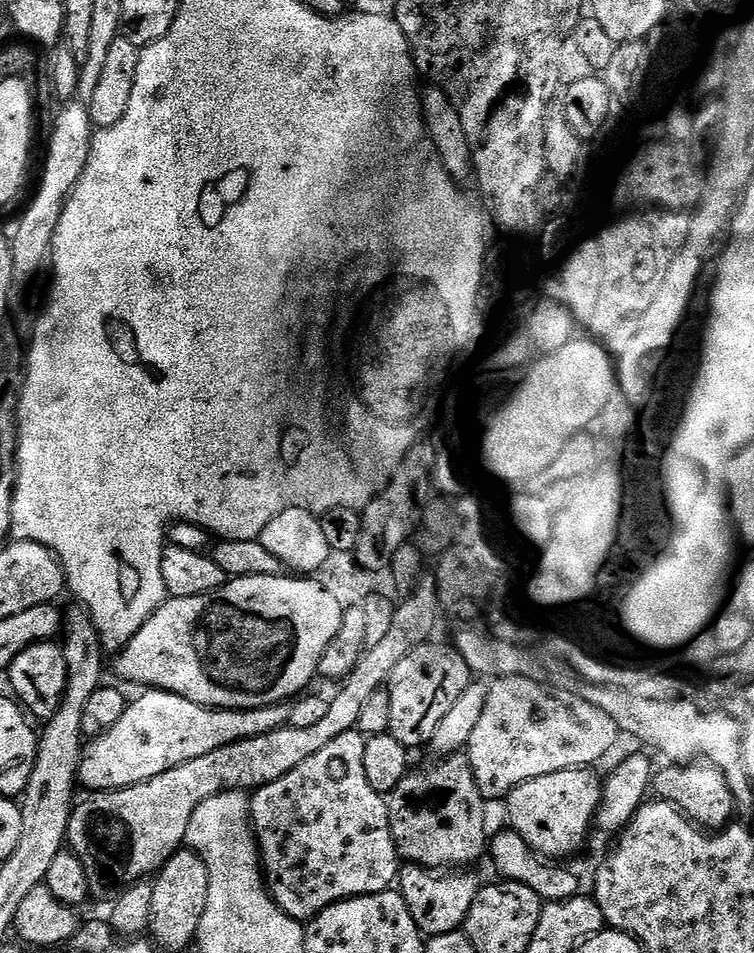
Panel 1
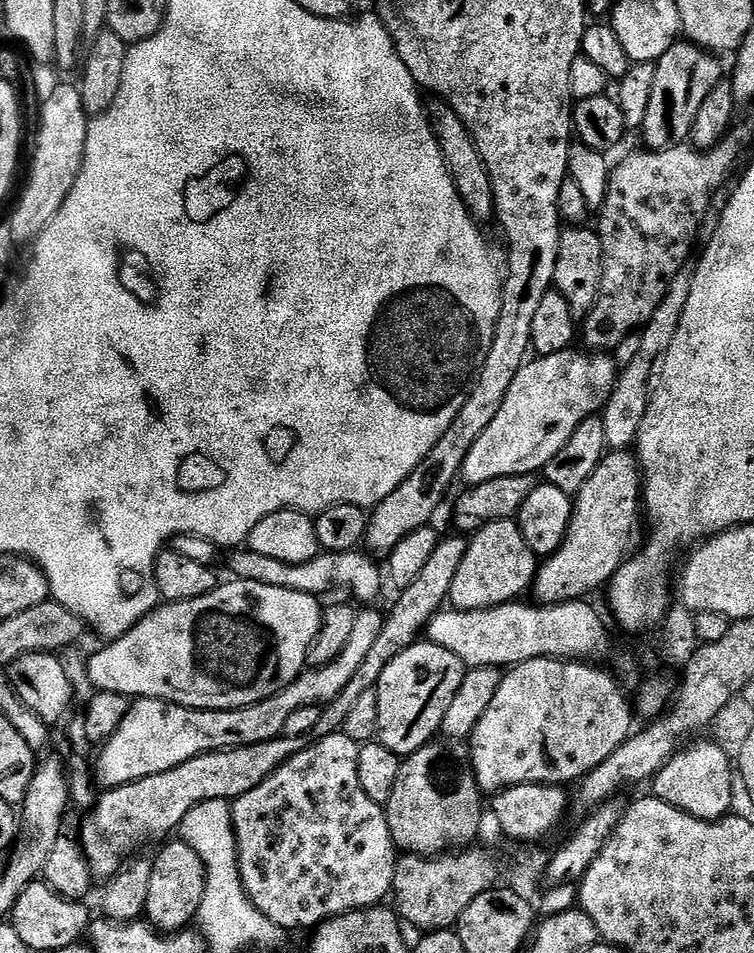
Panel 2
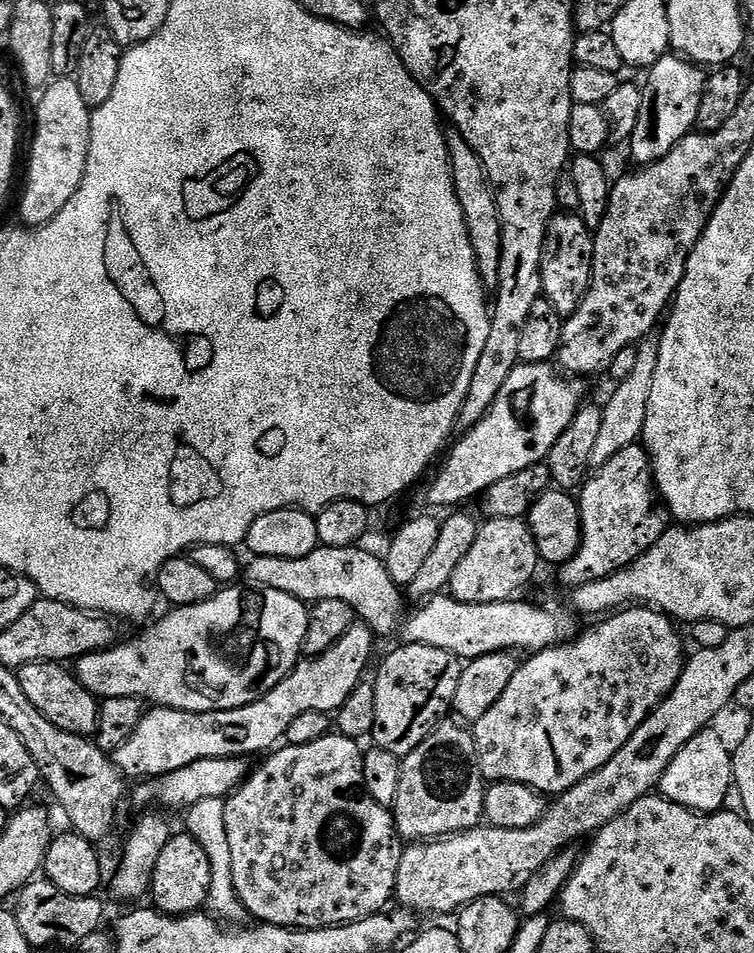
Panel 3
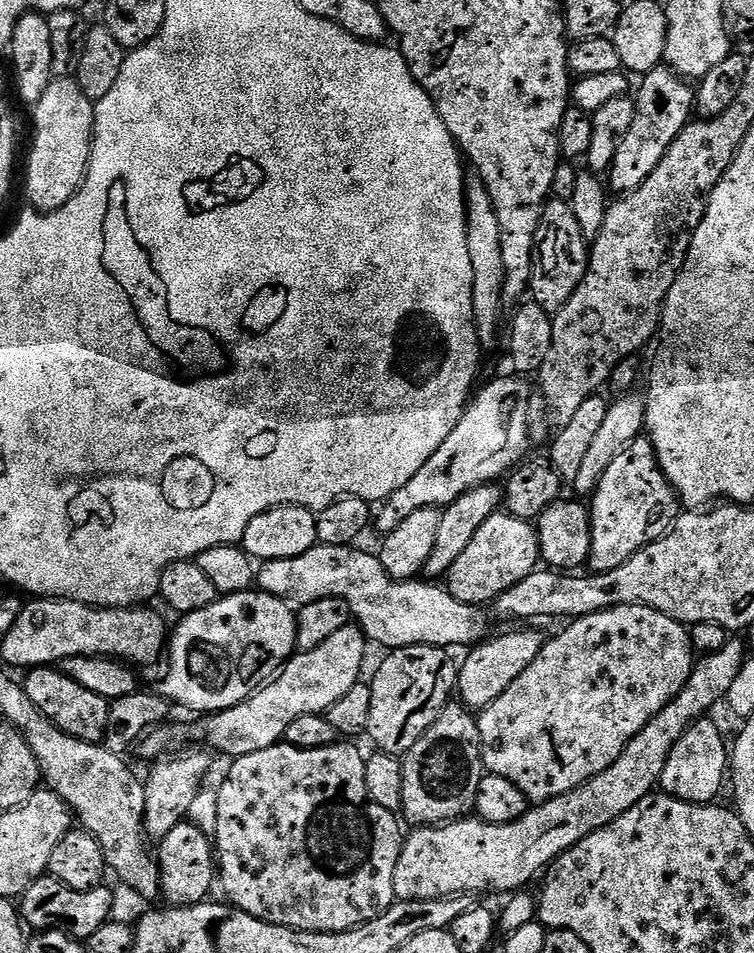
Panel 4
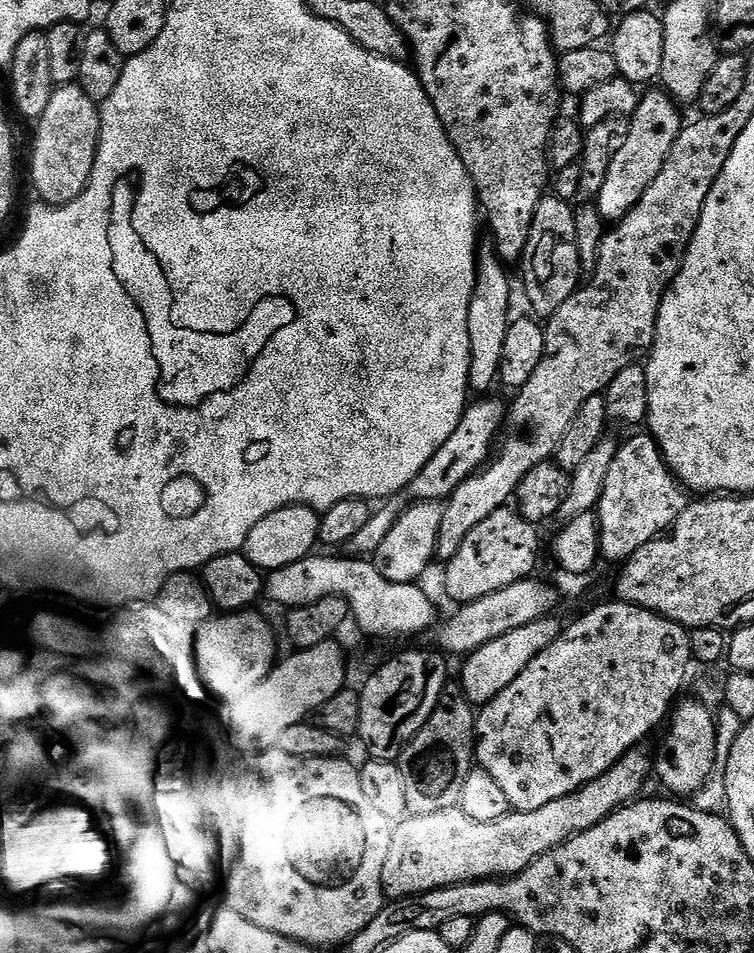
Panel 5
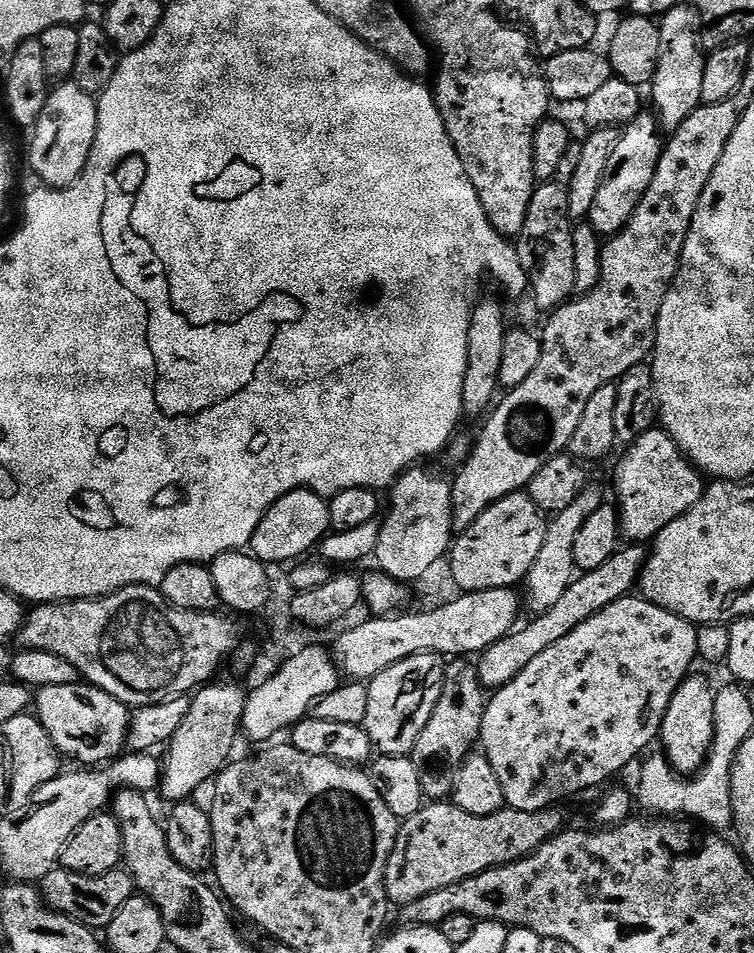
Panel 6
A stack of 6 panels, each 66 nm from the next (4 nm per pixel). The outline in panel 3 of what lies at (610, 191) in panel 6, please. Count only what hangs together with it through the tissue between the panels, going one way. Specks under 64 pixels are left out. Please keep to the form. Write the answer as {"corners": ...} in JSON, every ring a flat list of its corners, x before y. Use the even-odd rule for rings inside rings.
{"corners":[[675,54,663,56,654,67,647,69,646,76,648,81,642,84,642,110,638,110,638,122,630,141,632,156,640,166,658,162,670,154,696,128,706,83,706,72,701,65,691,64]]}

